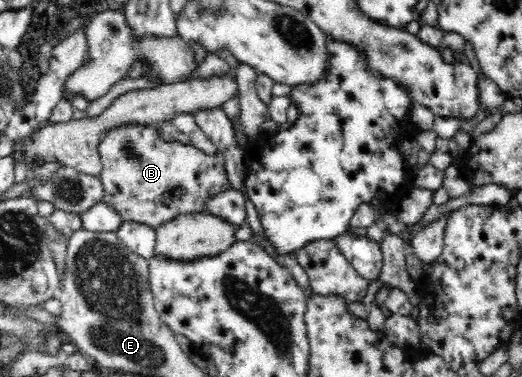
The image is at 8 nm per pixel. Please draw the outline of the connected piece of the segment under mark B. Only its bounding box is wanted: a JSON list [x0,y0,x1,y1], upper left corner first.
[98,124,232,229]

